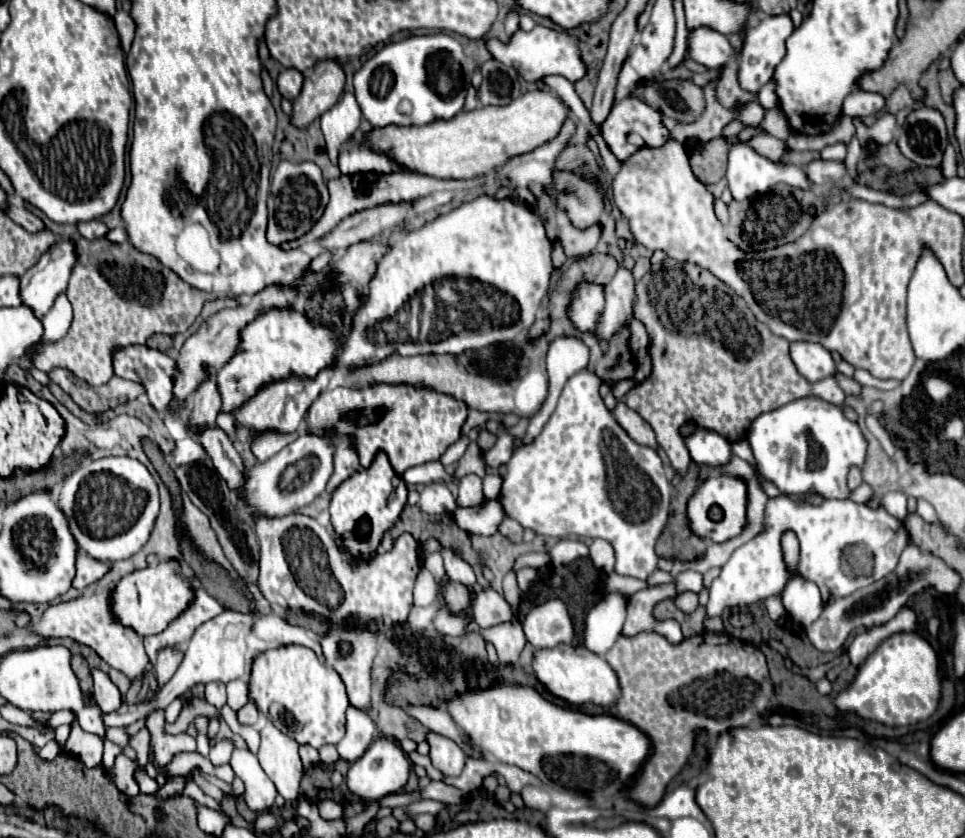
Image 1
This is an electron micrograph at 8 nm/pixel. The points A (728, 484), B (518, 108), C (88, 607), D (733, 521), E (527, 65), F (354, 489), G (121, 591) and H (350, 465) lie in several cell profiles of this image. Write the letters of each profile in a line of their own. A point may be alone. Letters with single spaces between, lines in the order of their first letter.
A D
B
C
E
F
G
H

